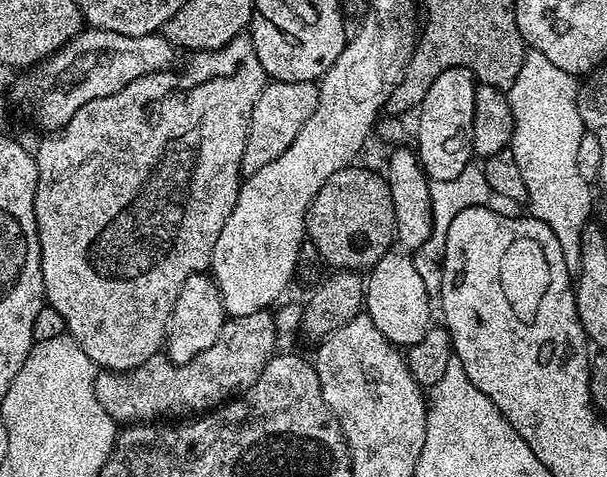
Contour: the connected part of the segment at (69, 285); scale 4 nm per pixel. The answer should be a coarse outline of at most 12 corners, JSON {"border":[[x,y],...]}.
{"border":[[253,39],[35,147],[45,302],[98,368],[210,270],[267,82]]}

